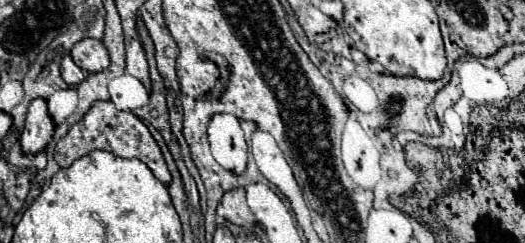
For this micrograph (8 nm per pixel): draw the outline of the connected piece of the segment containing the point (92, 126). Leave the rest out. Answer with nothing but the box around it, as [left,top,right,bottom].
[55,101,171,185]

